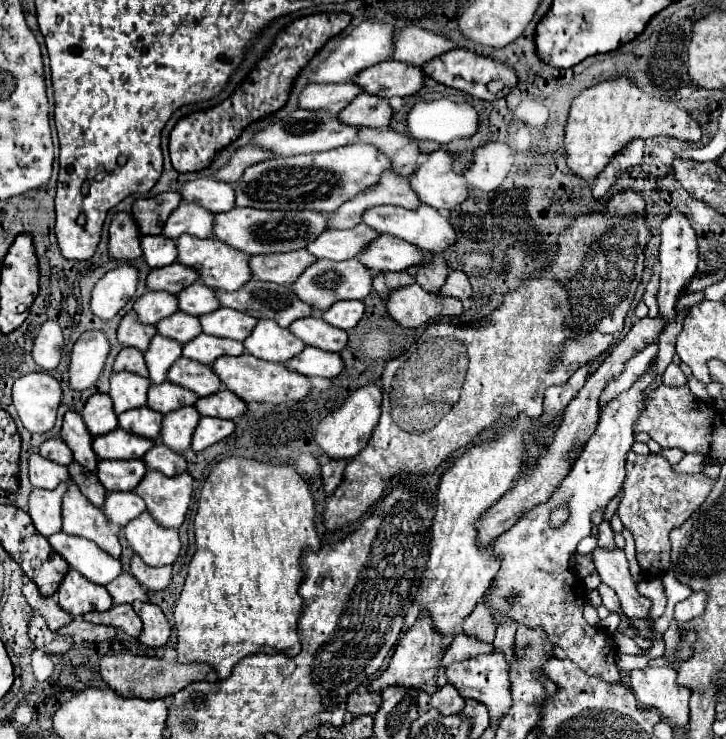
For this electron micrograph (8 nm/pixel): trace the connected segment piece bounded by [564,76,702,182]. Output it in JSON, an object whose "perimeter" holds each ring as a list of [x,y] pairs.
{"perimeter":[[[628,76],[604,80],[590,90],[582,90],[572,102],[564,140],[566,162],[574,174],[592,182],[596,174],[602,172],[602,168],[608,164],[608,160],[616,152],[620,152],[630,140],[652,138],[658,134],[690,142],[698,142],[702,136],[698,120],[694,120],[674,102],[664,102],[662,98],[646,94]]]}

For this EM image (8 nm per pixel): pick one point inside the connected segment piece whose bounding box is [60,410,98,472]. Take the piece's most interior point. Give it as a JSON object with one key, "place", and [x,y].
{"place":[74,432]}

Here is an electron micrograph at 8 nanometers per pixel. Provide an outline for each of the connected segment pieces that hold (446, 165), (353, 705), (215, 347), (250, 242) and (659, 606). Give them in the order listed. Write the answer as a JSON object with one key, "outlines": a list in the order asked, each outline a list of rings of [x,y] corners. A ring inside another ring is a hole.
{"outlines":[[[[448,150],[428,154],[428,158],[410,176],[410,186],[422,204],[438,210],[458,206],[468,194],[466,182],[452,172],[452,156]]],[[[366,684],[358,686],[350,696],[348,696],[348,710],[354,716],[362,714],[376,714],[376,710],[382,706],[382,696],[376,692],[370,692]]],[[[200,334],[196,340],[190,340],[182,348],[182,356],[188,360],[212,364],[216,358],[230,354],[230,356],[240,356],[244,352],[242,342],[228,340],[228,338],[216,338],[208,334]]],[[[238,208],[214,214],[212,238],[244,252],[244,254],[274,254],[274,252],[294,252],[310,244],[320,232],[326,230],[326,218],[310,210],[258,210],[258,208]]],[[[644,580],[638,584],[638,592],[646,598],[652,600],[652,606],[650,606],[650,616],[656,620],[664,614],[664,608],[666,608],[666,592],[664,592],[664,586],[662,586],[662,580]]]]}

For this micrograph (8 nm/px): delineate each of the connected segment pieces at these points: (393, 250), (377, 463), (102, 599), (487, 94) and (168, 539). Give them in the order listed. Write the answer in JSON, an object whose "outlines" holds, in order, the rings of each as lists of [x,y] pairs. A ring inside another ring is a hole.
{"outlines":[[[[380,234],[356,258],[370,270],[398,272],[422,262],[420,256],[422,254],[416,246],[402,242],[400,238],[392,238],[390,234]]],[[[626,188],[614,194],[610,200],[606,200],[602,212],[576,214],[570,226],[558,234],[558,252],[550,268],[526,278],[514,292],[506,292],[502,296],[502,304],[494,312],[490,312],[490,316],[486,316],[486,322],[478,322],[472,326],[458,326],[454,330],[436,330],[436,322],[430,322],[420,338],[432,338],[432,334],[452,334],[452,338],[460,338],[460,342],[464,342],[464,346],[460,346],[462,350],[460,360],[464,362],[464,390],[460,390],[456,406],[452,406],[452,410],[448,410],[448,414],[444,414],[444,418],[436,422],[436,430],[428,430],[428,434],[404,434],[404,430],[396,430],[396,422],[392,422],[392,414],[388,414],[388,390],[380,392],[380,388],[372,382],[358,390],[352,390],[350,396],[344,400],[344,404],[334,412],[330,412],[320,422],[316,432],[316,444],[330,458],[334,460],[352,458],[344,470],[344,482],[326,502],[324,512],[326,528],[336,530],[350,522],[356,522],[376,500],[384,496],[386,484],[392,476],[434,472],[452,452],[470,444],[476,434],[490,428],[500,418],[514,418],[518,412],[526,412],[532,418],[540,416],[544,390],[554,384],[564,384],[582,364],[588,364],[590,360],[604,354],[622,332],[626,312],[642,280],[644,248],[648,240],[650,240],[650,226],[646,218],[646,202],[640,192]],[[624,204],[626,208],[632,208],[632,212],[616,214],[614,208],[624,208]]],[[[70,570],[58,588],[58,604],[72,616],[84,616],[92,610],[108,610],[112,606],[112,598],[104,586],[86,580],[76,570]]],[[[460,48],[450,50],[450,52],[446,52],[446,54],[430,60],[430,62],[426,62],[422,66],[422,72],[428,78],[432,78],[432,80],[436,80],[436,82],[440,82],[444,86],[462,90],[462,92],[466,92],[466,94],[470,94],[474,98],[480,98],[480,100],[498,100],[498,98],[506,96],[510,92],[510,88],[516,86],[516,74],[514,74],[514,70],[510,66],[506,66],[502,62],[496,62],[492,58],[478,56],[478,54],[470,52],[470,50],[460,50]],[[494,80],[502,80],[502,84],[504,84],[502,90],[496,92],[496,94],[488,90],[488,84],[494,82]]],[[[148,512],[130,520],[124,526],[124,534],[134,554],[138,554],[148,566],[174,564],[180,554],[178,530],[156,526]]]]}

